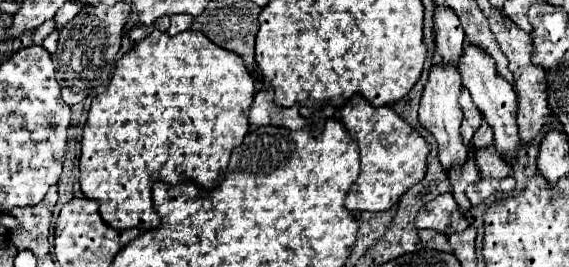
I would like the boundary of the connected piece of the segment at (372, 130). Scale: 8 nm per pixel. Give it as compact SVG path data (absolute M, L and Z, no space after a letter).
M355 94L341 110L341 122L345 124L349 136L359 142L361 150L361 174L351 186L345 206L355 210L383 212L397 204L397 200L425 176L425 160L429 154L429 144L415 128L395 114L389 106L373 106L361 94Z

